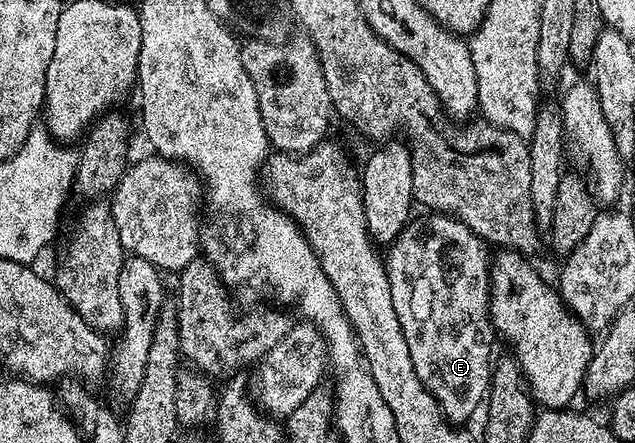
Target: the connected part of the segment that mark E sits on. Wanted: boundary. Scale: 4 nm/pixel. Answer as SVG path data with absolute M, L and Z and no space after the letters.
M423 213L423 215L418 219L418 217L412 218L408 222L407 226L404 227L403 231L395 238L395 242L390 244L389 250L391 252L386 252L385 262L387 264L387 276L389 277L389 289L393 293L393 309L397 309L397 321L401 321L401 333L405 333L405 342L409 345L409 357L413 357L413 369L417 369L417 377L421 377L421 385L425 385L425 389L429 389L429 393L433 393L433 397L441 405L443 414L451 420L452 423L459 425L462 424L462 419L467 419L475 410L482 408L484 406L485 400L487 398L488 390L491 386L491 369L493 366L493 354L491 355L491 346L494 345L495 339L497 340L497 332L495 326L491 323L491 260L492 256L487 255L487 250L489 250L488 244L484 240L480 239L478 235L474 235L473 232L469 230L459 219L452 216L445 215L442 213Z

